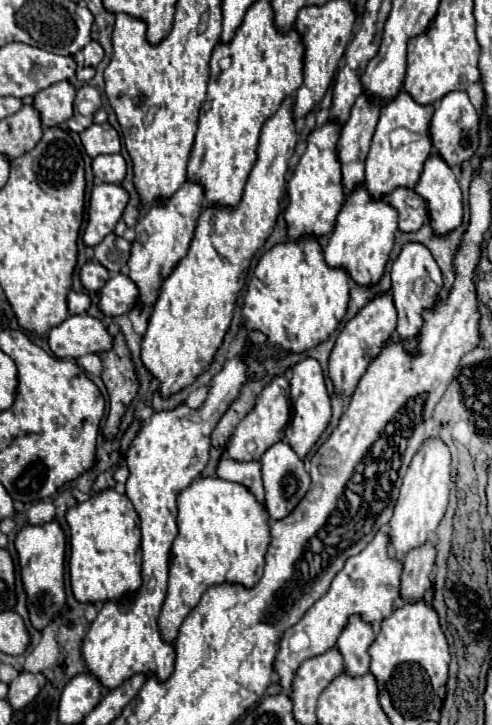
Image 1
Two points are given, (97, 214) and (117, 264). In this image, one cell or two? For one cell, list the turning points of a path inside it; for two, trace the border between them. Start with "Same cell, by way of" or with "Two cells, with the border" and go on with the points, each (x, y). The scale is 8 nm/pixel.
Two cells, with the border (91, 249), (94, 246), (96, 246), (96, 244), (100, 244), (100, 242), (104, 240), (104, 238), (108, 234), (110, 234), (110, 232), (114, 231)

